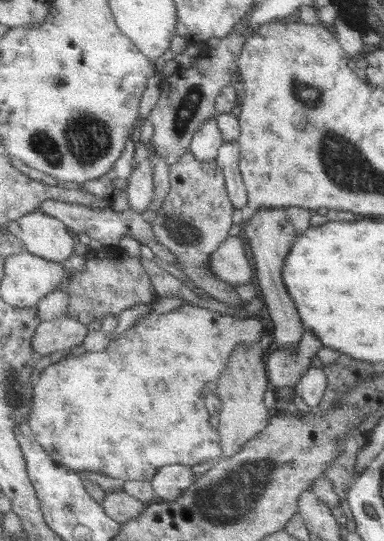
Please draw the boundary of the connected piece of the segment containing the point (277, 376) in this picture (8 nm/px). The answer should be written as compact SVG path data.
M307 328L304 339L299 344L297 351L278 348L270 355L270 379L277 389L298 385L313 365L313 359L325 346L323 340L310 328Z

